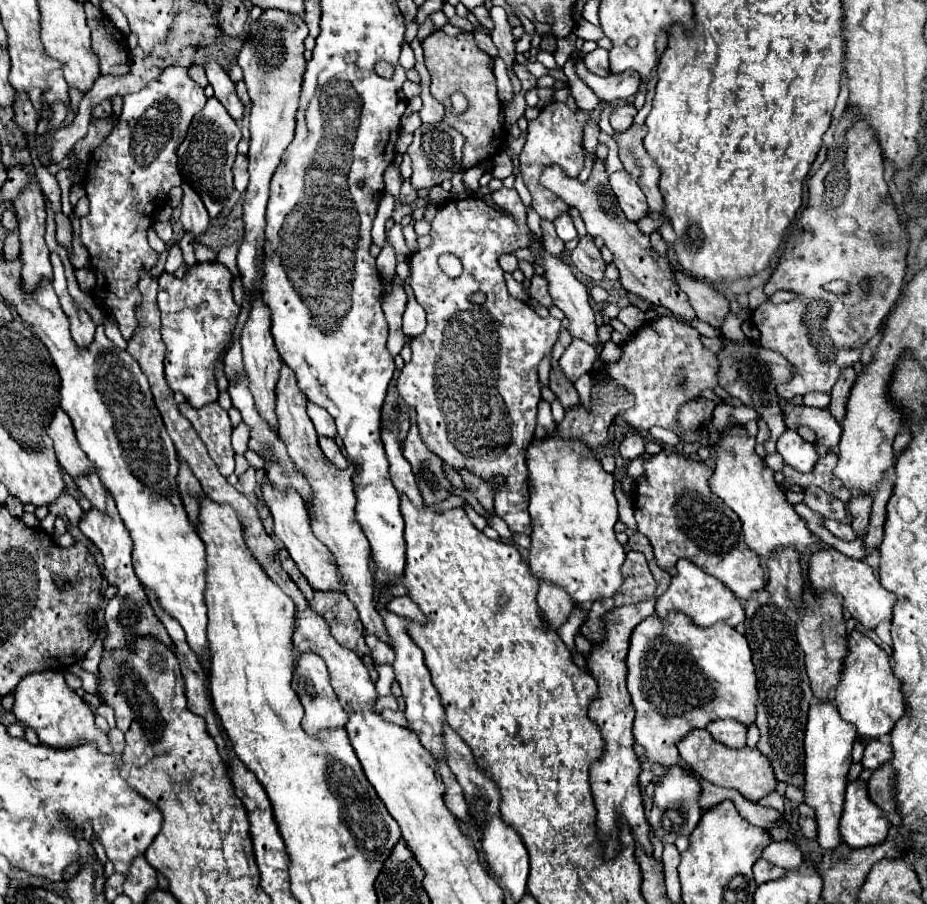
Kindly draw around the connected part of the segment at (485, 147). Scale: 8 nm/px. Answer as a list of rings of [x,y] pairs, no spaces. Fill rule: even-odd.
[[[437,30],[423,42],[423,50],[425,50],[425,64],[431,74],[431,94],[445,106],[445,112],[447,112],[445,122],[465,136],[463,168],[473,168],[477,162],[489,160],[505,144],[505,130],[503,130],[503,124],[499,122],[501,102],[497,98],[495,76],[487,68],[489,56],[477,48],[471,32],[461,32],[451,38],[445,32]],[[453,92],[463,92],[463,96],[467,98],[469,106],[465,112],[467,112],[467,118],[471,120],[465,120],[465,112],[453,114],[451,110]]]

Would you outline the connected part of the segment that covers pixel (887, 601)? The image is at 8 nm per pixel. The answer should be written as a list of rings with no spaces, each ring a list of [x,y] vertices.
[[[835,548],[817,550],[809,558],[809,580],[811,580],[813,588],[817,588],[817,590],[831,590],[831,592],[841,594],[843,608],[847,608],[851,612],[851,616],[865,628],[875,628],[879,622],[891,620],[891,616],[893,616],[893,604],[897,602],[897,596],[893,596],[893,592],[889,592],[881,586],[873,568],[869,564],[865,564],[863,560],[847,558],[845,554],[837,552]]]

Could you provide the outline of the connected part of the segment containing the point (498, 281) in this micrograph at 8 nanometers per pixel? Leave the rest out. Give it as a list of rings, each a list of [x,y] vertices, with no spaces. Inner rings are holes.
[[[501,188],[501,190],[497,190],[495,196],[493,196],[493,200],[495,200],[495,204],[507,208],[511,216],[505,216],[505,214],[495,212],[495,210],[493,210],[485,200],[481,200],[481,198],[467,198],[467,200],[455,200],[455,202],[451,200],[451,202],[447,202],[445,206],[441,206],[441,208],[437,210],[435,218],[431,220],[431,222],[433,222],[433,246],[429,246],[429,248],[425,248],[425,250],[417,250],[417,252],[411,256],[411,282],[409,282],[409,284],[411,284],[411,288],[413,288],[413,292],[415,292],[417,302],[419,302],[419,304],[425,308],[425,312],[427,312],[427,328],[425,328],[423,334],[419,334],[417,338],[413,338],[413,344],[411,344],[411,348],[413,348],[413,360],[403,366],[401,376],[399,376],[399,380],[397,380],[397,390],[399,390],[399,396],[401,396],[409,406],[415,406],[415,410],[417,410],[417,428],[419,428],[419,432],[421,432],[421,440],[425,440],[425,446],[427,446],[431,452],[435,452],[445,464],[449,464],[449,466],[453,466],[453,468],[465,468],[465,470],[473,472],[475,476],[479,476],[479,478],[483,478],[483,480],[493,480],[495,476],[503,476],[503,478],[505,478],[505,484],[493,490],[493,492],[495,492],[495,494],[493,494],[493,500],[495,500],[495,504],[493,504],[495,514],[499,514],[499,516],[507,522],[507,526],[509,526],[511,532],[529,534],[529,532],[531,532],[531,518],[529,518],[529,510],[527,510],[527,506],[529,506],[527,466],[525,466],[523,462],[525,462],[527,446],[531,444],[531,440],[533,440],[533,436],[535,436],[537,404],[539,404],[539,400],[541,400],[537,364],[543,360],[545,354],[551,352],[553,344],[557,342],[559,330],[561,330],[561,322],[555,320],[555,318],[551,318],[551,316],[547,316],[547,318],[537,316],[535,310],[531,310],[525,302],[513,298],[513,296],[507,292],[505,278],[503,278],[503,270],[501,270],[501,266],[499,266],[499,256],[501,256],[501,254],[511,254],[511,252],[515,252],[515,250],[519,250],[519,248],[527,248],[527,246],[529,246],[527,208],[523,206],[523,202],[521,202],[521,198],[519,198],[519,194],[517,194],[515,188],[511,188],[511,190],[509,190],[509,188]],[[443,252],[451,252],[451,254],[455,254],[455,256],[461,260],[463,272],[461,272],[459,278],[449,278],[449,276],[439,268],[437,258],[439,258],[439,254],[443,254]],[[477,290],[479,290],[479,292],[485,292],[485,296],[487,296],[485,304],[481,304],[481,306],[473,306],[473,304],[467,300],[467,296],[473,294],[473,292],[477,292]]]

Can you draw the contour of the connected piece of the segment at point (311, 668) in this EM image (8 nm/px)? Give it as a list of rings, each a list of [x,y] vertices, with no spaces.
[[[301,652],[293,670],[293,682],[291,682],[293,690],[297,692],[303,708],[305,708],[305,716],[303,716],[303,730],[307,734],[317,734],[323,728],[337,728],[337,726],[345,726],[347,722],[347,712],[343,710],[343,706],[337,700],[337,694],[333,692],[331,684],[329,684],[329,672],[325,668],[325,662],[321,660],[321,656],[313,654],[313,652]]]

